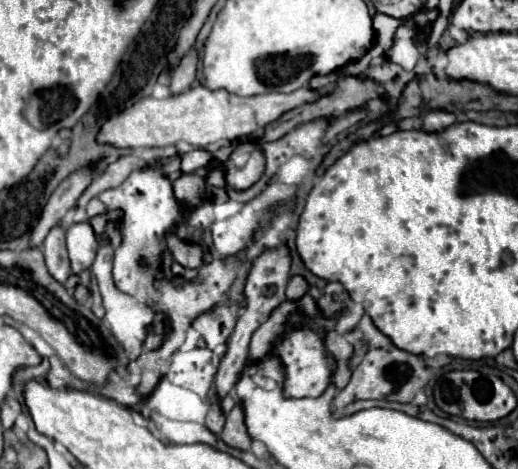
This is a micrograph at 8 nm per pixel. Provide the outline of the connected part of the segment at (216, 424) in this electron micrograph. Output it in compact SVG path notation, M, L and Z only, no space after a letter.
M212 394L212 396L210 396L210 410L208 410L208 416L206 416L206 428L208 428L212 434L220 434L222 428L224 428L224 420L226 420L226 416L222 414L220 404L216 402L216 396Z

